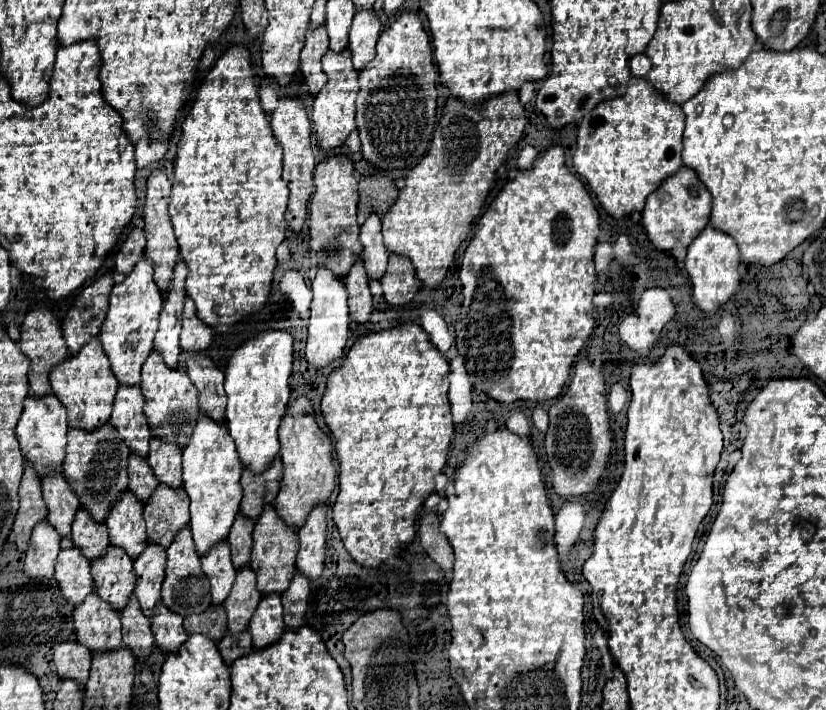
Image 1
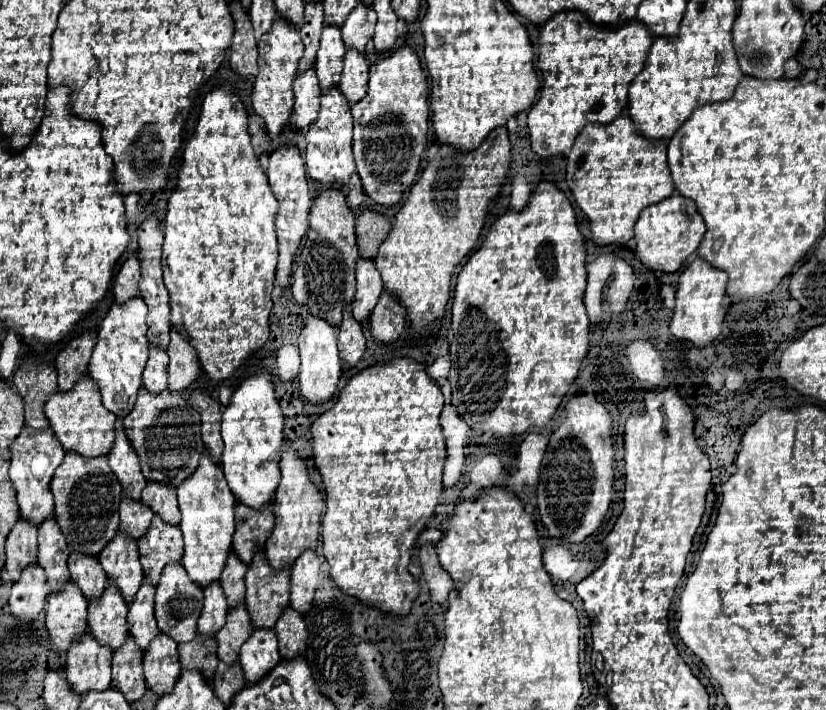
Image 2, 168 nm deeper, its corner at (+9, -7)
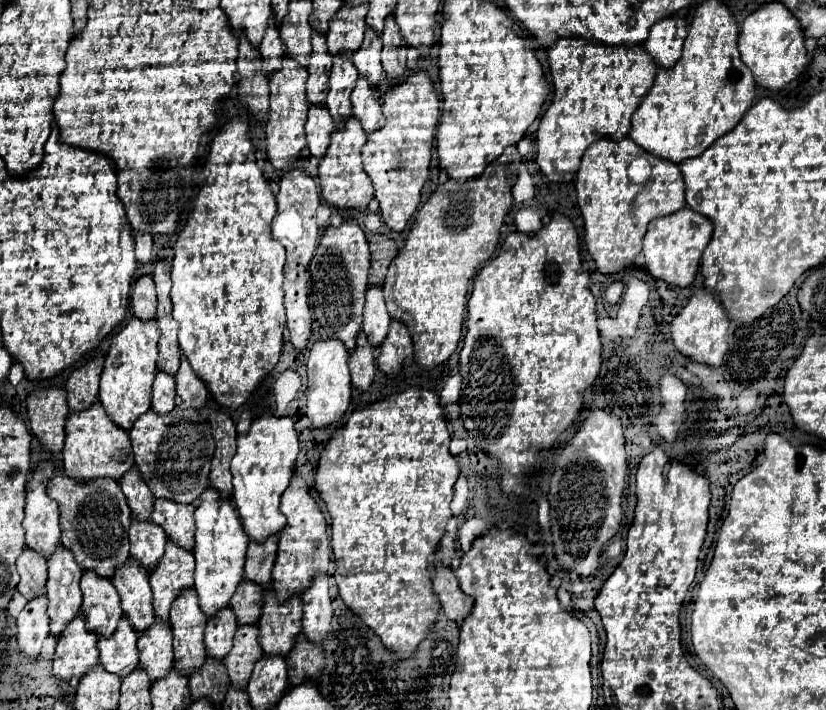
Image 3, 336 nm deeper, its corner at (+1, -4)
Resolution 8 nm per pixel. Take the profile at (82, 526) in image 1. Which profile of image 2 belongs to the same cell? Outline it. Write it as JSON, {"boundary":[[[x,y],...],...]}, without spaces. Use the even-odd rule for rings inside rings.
{"boundary":[[[70,553],[68,569],[72,575],[72,581],[80,587],[82,595],[90,599],[100,599],[100,595],[106,589],[108,577],[96,557],[82,557],[80,553]]]}

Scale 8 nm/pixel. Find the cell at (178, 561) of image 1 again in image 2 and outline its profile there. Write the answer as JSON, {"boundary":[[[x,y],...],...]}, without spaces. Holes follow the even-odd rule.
{"boundary":[[[170,563],[156,587],[156,621],[164,635],[172,637],[176,643],[188,643],[196,637],[196,621],[202,611],[204,593],[198,585],[190,581],[180,563]]]}

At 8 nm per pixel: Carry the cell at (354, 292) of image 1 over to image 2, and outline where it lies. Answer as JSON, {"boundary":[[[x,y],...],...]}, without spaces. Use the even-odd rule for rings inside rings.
{"boundary":[[[348,305],[346,313],[344,313],[344,319],[342,319],[342,325],[338,329],[340,359],[348,367],[354,367],[364,355],[364,345],[366,345],[366,339],[364,339],[362,327],[360,327],[358,321],[354,321],[354,315],[350,313],[350,305]]]}

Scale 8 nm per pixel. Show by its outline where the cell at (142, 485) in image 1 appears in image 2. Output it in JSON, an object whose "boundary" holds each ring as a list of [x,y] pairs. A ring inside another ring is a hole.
{"boundary":[[[128,497],[120,503],[120,531],[126,533],[132,539],[142,539],[150,527],[154,513],[152,509],[146,509],[140,501],[130,501]]]}

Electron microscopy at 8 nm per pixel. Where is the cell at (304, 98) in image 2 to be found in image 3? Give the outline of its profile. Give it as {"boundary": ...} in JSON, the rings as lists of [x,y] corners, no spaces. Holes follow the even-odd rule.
{"boundary":[[[308,106],[308,120],[306,120],[306,140],[310,154],[320,158],[326,154],[330,144],[330,132],[334,130],[334,120],[326,106]]]}

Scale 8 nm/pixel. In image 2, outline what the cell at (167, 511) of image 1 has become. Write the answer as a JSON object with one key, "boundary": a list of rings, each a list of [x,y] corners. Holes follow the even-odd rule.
{"boundary":[[[154,517],[146,537],[138,541],[138,547],[140,547],[140,563],[144,575],[156,587],[162,569],[168,563],[180,563],[182,559],[182,551],[184,551],[182,531],[176,525],[174,527],[166,525],[160,517]]]}

